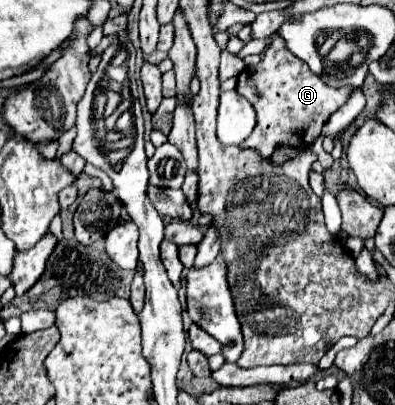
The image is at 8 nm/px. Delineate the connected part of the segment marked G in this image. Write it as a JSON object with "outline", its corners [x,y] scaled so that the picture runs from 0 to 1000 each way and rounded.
{"outline":[[[699,91],[671,121],[661,151],[635,170],[620,165],[605,185],[605,225],[635,249],[651,274],[651,314],[610,353],[610,368],[651,368],[666,393],[722,358],[742,368],[782,363],[818,323],[833,289],[873,259],[899,215],[833,215],[808,185],[797,185],[782,160],[727,126],[716,94]]]}

